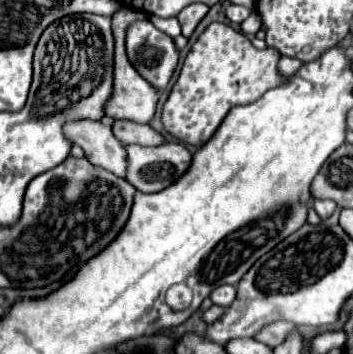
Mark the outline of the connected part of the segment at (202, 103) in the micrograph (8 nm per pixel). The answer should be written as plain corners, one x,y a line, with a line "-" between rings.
211,23
191,47
179,79
163,105
165,129
183,143
195,147
205,145
231,107
251,103
271,87
285,81
285,77
279,77
275,69
279,57
277,49
255,49
243,33
235,31
227,23

